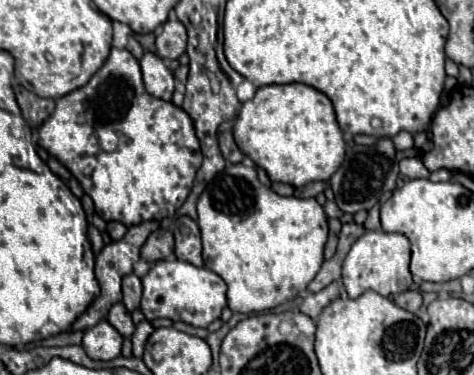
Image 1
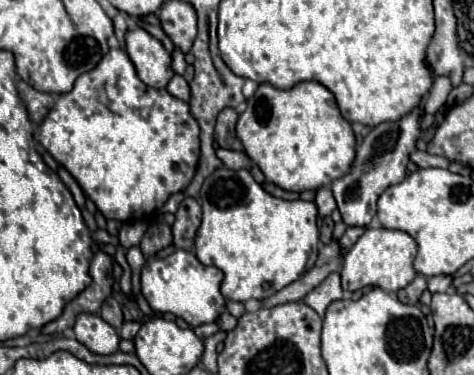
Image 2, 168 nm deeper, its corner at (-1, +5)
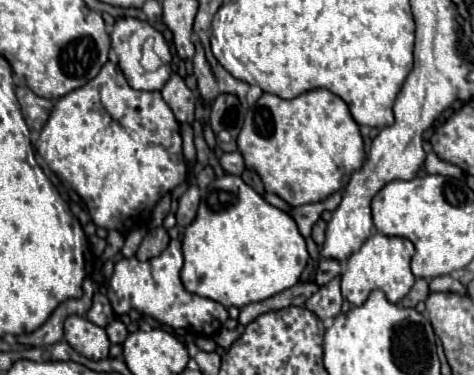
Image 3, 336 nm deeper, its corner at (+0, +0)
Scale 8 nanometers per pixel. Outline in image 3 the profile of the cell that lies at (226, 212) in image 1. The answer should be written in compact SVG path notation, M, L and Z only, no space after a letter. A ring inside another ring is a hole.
M224 175L216 177L206 191L202 193L202 201L198 207L198 215L190 227L186 227L184 243L184 267L182 281L190 293L214 299L224 307L242 309L248 303L256 303L268 299L284 289L294 287L300 281L300 275L310 259L306 241L298 231L294 217L286 211L280 211L266 203L252 187L248 187L242 177Z

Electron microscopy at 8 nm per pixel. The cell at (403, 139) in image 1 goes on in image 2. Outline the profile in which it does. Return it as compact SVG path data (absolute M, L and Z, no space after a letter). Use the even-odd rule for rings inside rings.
M439 76L435 79L433 87L429 92L427 100L422 105L426 114L436 113L445 104L445 98L448 97L452 89L452 84L449 84L447 76Z

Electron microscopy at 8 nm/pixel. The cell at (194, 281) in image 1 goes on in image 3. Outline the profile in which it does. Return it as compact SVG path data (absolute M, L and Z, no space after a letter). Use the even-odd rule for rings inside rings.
M172 239L166 251L150 261L142 263L136 257L120 259L114 265L114 275L110 277L110 289L108 289L108 299L112 303L114 313L122 315L122 313L128 313L130 309L136 309L174 329L188 329L188 331L194 331L198 335L208 335L208 337L218 333L228 319L226 307L212 299L192 295L190 291L186 291L180 279L182 265L184 265L182 243L178 239Z

